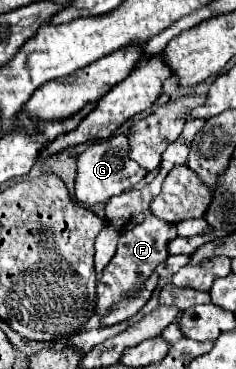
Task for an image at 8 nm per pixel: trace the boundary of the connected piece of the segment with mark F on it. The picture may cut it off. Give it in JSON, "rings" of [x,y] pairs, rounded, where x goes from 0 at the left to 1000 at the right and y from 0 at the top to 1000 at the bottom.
{"rings":[[[623,585],[606,596],[606,607],[589,607],[564,623],[513,634],[504,661],[496,661],[496,688],[479,694],[479,705],[436,732],[436,743],[411,764],[411,840],[403,840],[403,856],[419,867],[436,867],[462,851],[470,829],[572,808],[572,797],[589,797],[614,780],[614,759],[708,699],[699,656],[716,656],[733,645],[750,645],[742,612],[716,607],[716,602],[691,602],[657,585]]]}

